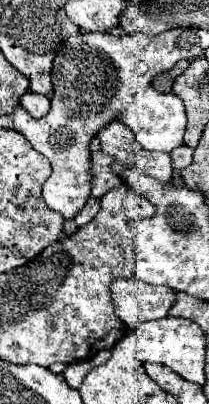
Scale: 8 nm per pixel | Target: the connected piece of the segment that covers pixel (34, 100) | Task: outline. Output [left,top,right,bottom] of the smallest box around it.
[20,91,50,119]

